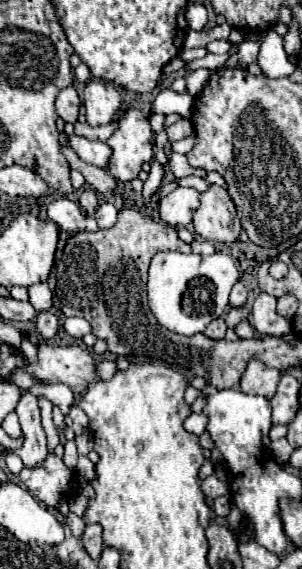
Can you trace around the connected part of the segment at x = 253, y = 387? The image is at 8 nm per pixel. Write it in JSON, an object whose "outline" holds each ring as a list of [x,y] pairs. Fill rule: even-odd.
{"outline":[[[252,359],[242,375],[240,389],[250,395],[262,395],[266,399],[272,399],[280,377],[282,377],[280,371],[264,367],[264,363],[260,363],[258,359]]]}

